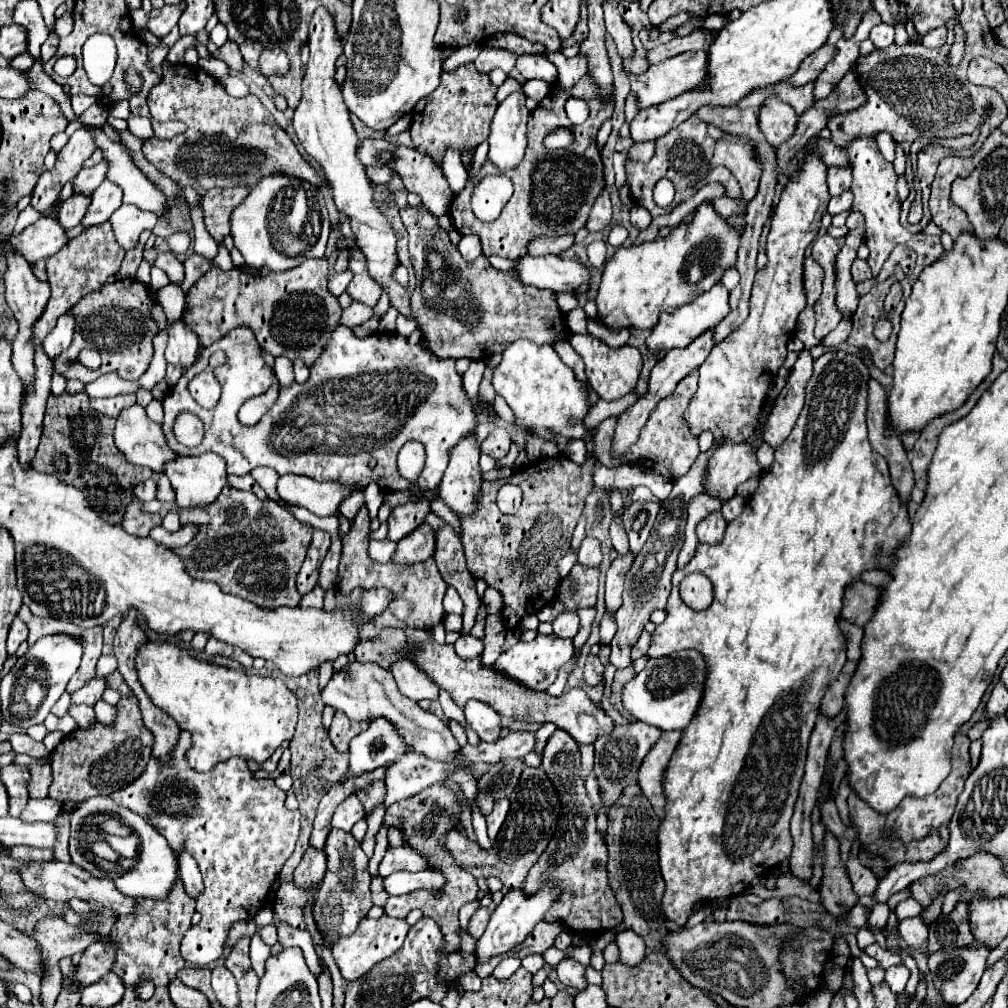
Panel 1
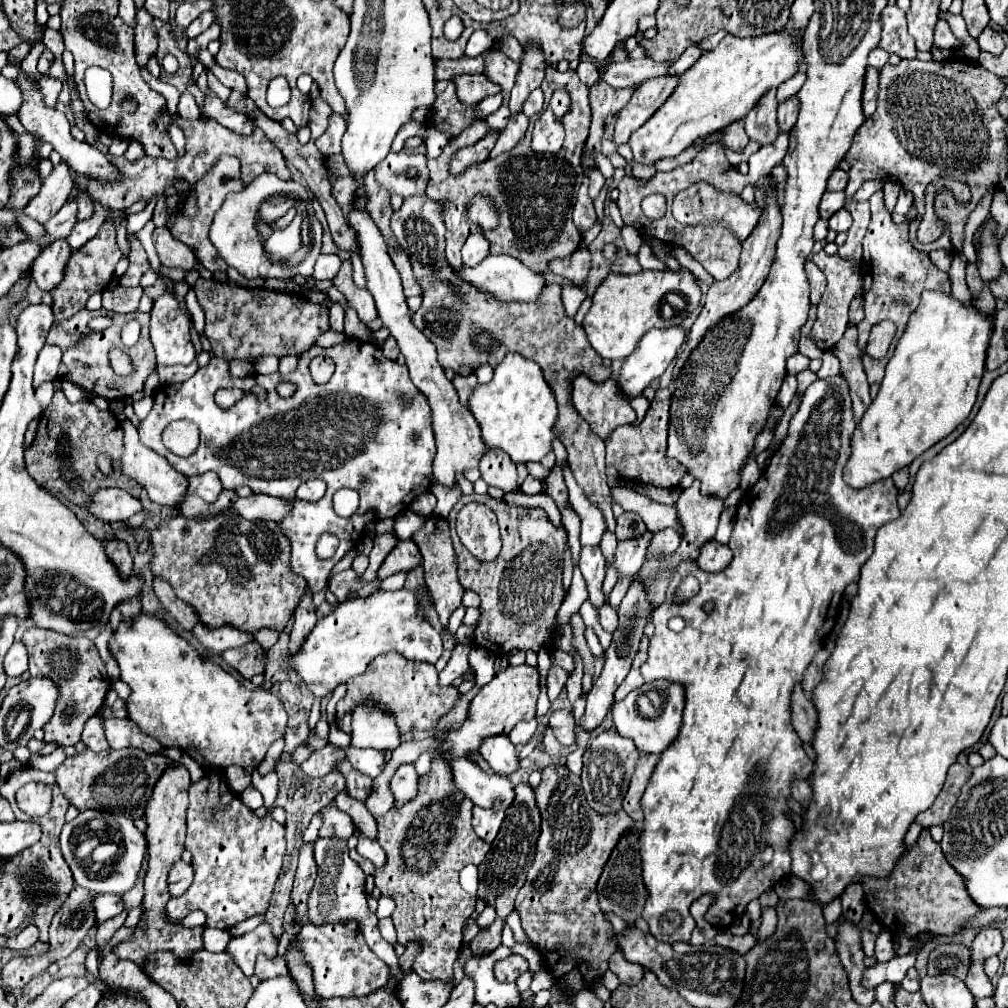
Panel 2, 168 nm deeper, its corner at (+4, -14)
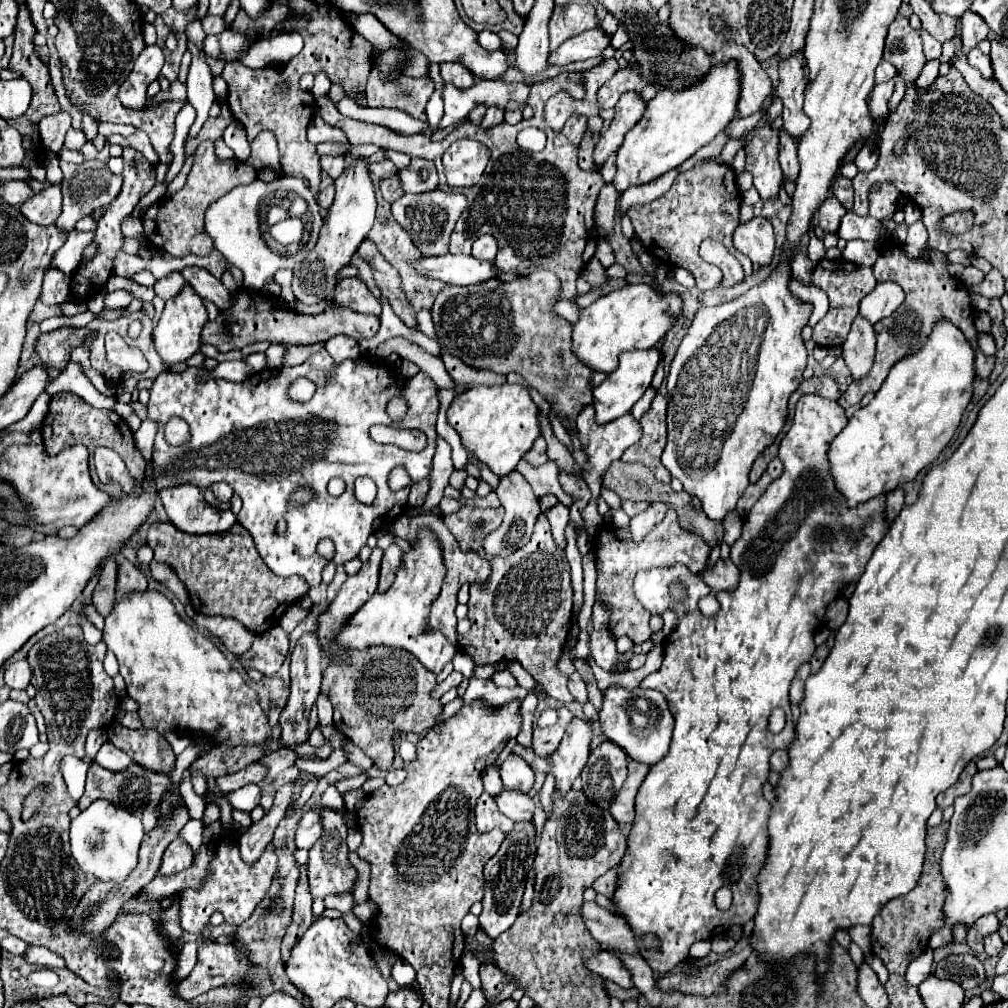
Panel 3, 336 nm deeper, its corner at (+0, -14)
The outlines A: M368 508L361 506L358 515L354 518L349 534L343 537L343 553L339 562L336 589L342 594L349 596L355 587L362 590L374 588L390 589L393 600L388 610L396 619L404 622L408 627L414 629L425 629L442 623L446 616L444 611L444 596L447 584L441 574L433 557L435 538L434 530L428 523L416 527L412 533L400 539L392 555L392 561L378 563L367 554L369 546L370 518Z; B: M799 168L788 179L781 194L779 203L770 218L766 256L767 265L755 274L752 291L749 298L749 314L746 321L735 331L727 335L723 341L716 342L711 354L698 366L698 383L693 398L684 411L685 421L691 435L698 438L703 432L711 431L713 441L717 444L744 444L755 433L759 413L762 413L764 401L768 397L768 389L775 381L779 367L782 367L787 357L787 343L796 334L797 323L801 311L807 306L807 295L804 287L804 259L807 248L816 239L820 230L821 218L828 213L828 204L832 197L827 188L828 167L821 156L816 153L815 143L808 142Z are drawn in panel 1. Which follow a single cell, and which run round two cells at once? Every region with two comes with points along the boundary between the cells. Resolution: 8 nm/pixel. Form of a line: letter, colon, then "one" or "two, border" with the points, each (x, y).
A: two, border (431, 557), (429, 556), (420, 562), (411, 564), (392, 561)
B: one

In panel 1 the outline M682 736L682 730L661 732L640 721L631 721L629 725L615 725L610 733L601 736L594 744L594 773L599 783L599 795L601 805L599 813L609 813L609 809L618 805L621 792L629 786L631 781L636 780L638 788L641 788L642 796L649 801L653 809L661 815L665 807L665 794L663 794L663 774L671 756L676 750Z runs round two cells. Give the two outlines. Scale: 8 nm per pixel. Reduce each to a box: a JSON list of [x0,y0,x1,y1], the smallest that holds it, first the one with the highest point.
[[594,721,661,813],[636,730,682,815]]

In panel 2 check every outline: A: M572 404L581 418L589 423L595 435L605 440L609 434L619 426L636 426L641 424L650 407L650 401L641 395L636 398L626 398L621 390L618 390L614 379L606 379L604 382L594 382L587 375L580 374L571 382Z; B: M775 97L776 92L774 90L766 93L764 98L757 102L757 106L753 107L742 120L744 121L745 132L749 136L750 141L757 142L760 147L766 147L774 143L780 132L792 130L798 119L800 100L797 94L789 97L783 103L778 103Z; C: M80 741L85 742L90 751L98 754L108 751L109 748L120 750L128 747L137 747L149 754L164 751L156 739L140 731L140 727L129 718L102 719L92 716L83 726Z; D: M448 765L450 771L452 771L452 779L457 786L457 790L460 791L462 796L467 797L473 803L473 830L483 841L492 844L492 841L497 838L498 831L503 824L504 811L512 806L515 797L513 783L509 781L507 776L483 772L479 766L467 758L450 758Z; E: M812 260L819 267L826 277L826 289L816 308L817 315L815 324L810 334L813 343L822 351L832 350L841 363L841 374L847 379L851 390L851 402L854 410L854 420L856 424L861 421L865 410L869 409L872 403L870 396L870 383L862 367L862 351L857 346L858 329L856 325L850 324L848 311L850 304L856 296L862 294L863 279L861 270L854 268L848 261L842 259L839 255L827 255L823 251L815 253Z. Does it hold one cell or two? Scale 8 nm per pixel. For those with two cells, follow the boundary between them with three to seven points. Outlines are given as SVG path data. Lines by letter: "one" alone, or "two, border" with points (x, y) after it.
A: two, border (630, 398), (629, 404), (635, 414), (631, 424)
B: two, border (778, 103), (776, 120), (780, 131)
C: two, border (104, 719), (103, 734), (110, 747)
D: two, border (474, 806), (490, 807), (503, 812)
E: two, border (849, 323), (841, 336), (832, 349)

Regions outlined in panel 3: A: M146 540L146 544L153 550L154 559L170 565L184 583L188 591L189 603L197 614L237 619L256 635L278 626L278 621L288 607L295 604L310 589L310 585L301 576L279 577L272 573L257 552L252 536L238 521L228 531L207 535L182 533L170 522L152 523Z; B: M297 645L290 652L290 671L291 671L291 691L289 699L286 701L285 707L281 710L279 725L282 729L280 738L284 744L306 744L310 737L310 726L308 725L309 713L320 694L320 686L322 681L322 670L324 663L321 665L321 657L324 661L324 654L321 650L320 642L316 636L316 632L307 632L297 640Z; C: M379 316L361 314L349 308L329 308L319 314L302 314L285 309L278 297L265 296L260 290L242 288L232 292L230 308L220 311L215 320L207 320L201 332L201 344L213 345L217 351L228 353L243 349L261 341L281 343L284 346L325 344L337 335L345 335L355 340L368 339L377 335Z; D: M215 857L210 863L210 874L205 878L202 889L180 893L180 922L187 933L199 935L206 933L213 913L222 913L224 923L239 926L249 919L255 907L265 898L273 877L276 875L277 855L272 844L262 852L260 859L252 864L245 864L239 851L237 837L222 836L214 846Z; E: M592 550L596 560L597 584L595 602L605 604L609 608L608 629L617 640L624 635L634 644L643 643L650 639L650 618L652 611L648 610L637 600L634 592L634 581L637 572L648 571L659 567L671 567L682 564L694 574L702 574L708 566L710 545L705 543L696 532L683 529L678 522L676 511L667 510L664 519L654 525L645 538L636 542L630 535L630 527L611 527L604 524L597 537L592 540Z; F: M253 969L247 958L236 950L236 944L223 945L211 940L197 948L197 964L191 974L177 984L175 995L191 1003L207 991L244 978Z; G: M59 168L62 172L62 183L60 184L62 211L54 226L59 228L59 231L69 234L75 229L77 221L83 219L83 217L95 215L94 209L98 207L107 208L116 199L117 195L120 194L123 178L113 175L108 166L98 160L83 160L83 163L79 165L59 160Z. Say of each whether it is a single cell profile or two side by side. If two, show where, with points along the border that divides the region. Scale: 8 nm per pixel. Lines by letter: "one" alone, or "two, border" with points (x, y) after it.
A: one
B: one
C: one
D: one
E: one
F: one
G: one

